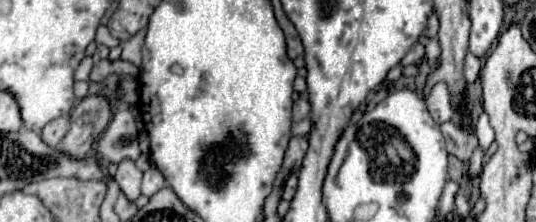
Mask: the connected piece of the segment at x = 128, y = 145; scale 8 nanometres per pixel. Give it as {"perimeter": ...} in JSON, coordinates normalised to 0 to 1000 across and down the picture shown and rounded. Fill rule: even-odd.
{"perimeter":[[[222,495],[215,505],[203,577],[188,604],[181,640],[181,694],[211,739],[222,739],[229,712],[256,721],[263,703],[263,667],[256,640],[256,495]]]}

